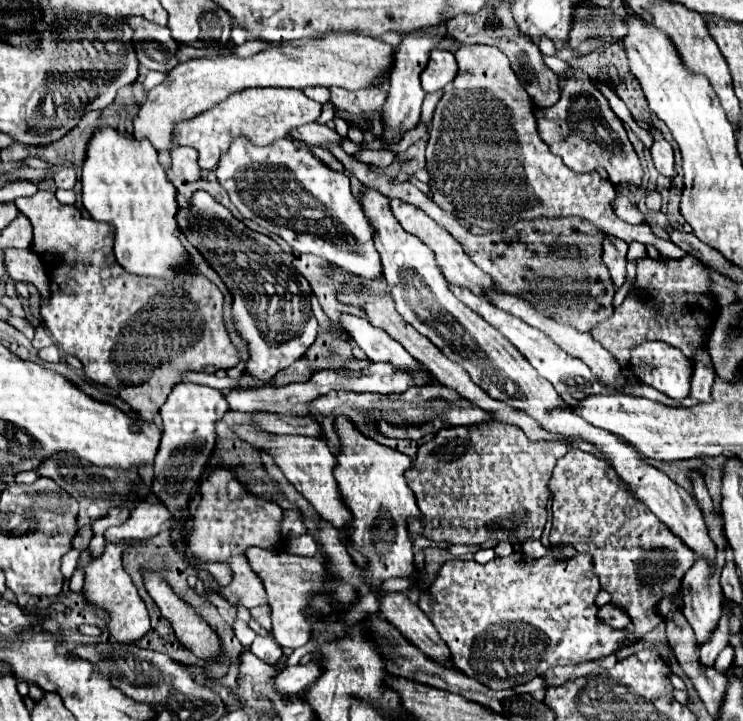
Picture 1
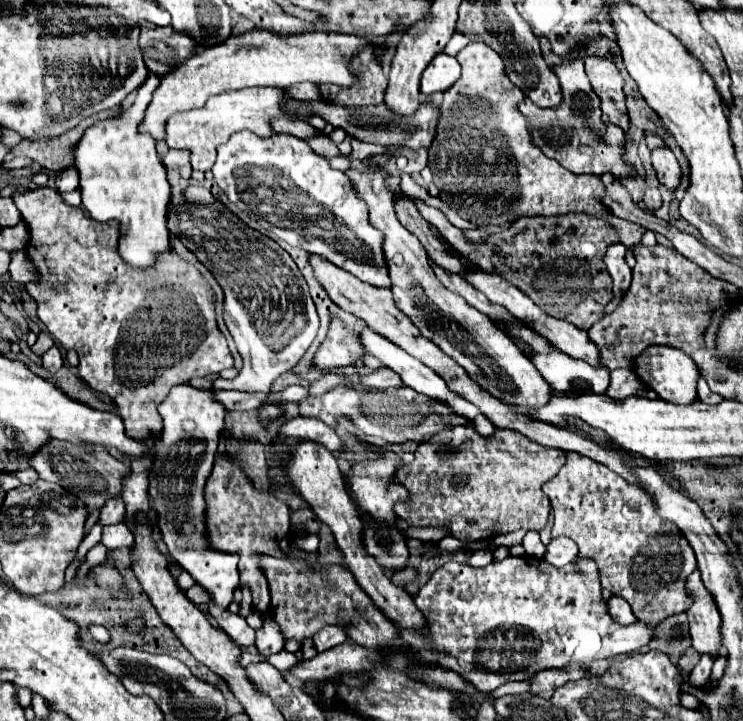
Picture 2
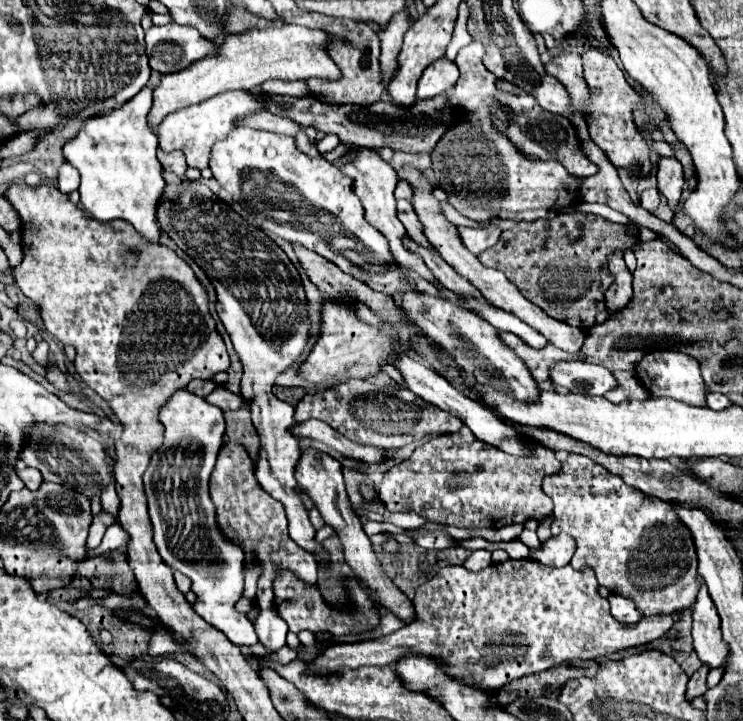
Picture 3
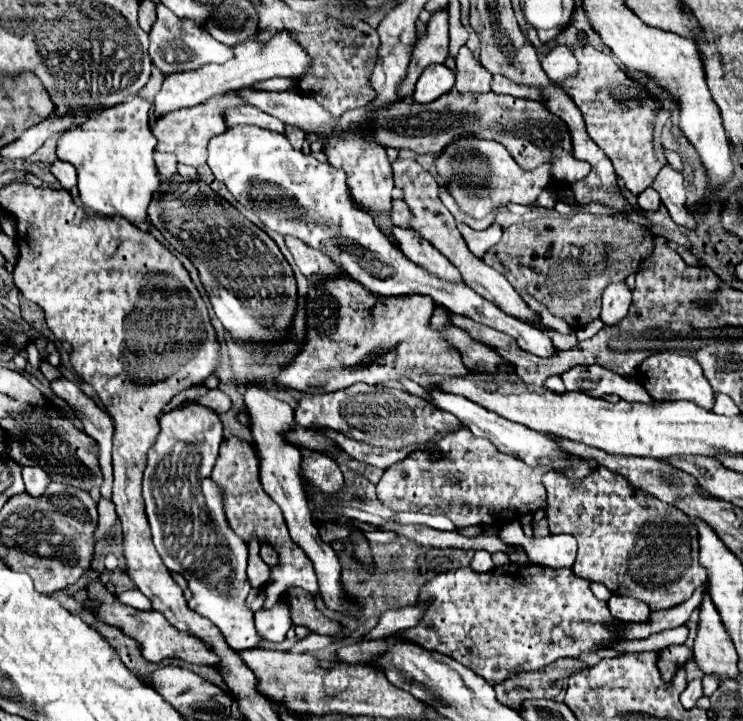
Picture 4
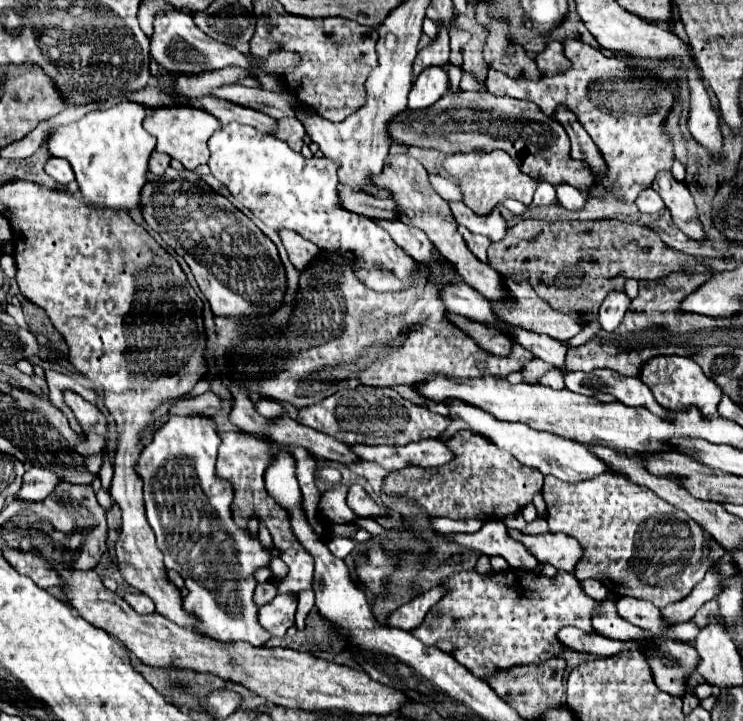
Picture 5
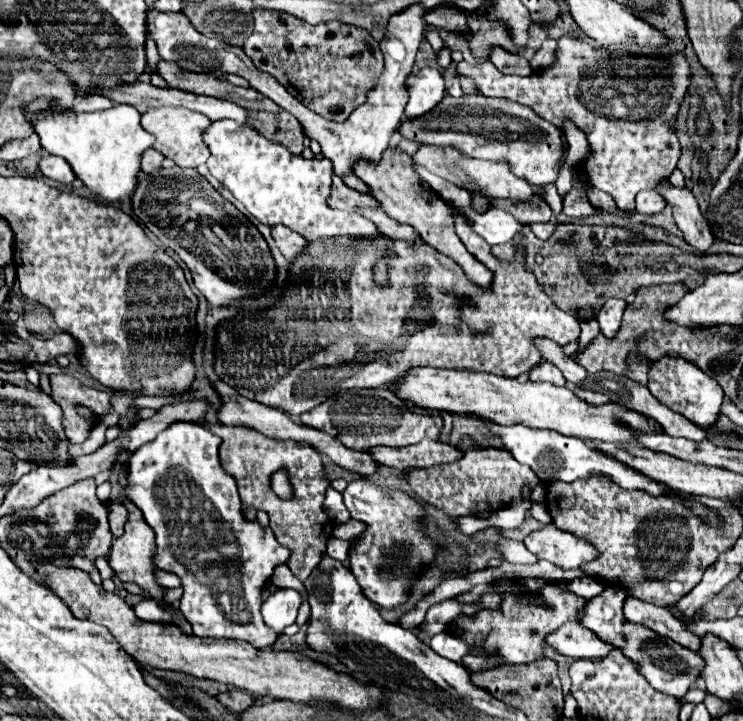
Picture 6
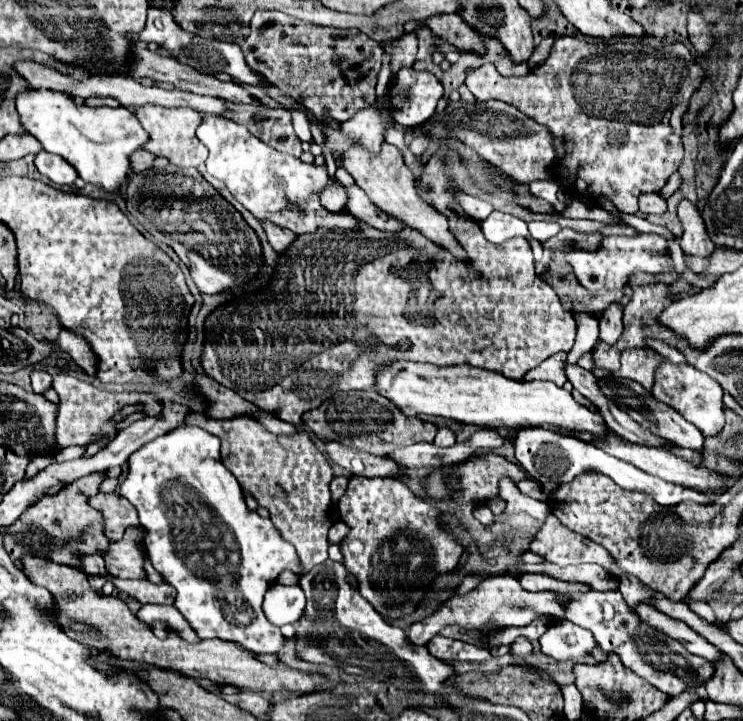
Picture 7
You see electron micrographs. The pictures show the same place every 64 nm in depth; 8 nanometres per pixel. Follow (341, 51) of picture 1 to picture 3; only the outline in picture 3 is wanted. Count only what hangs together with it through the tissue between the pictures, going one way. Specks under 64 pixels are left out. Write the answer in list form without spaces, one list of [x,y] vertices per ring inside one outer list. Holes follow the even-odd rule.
[[[262,24],[260,28],[242,32],[240,36],[228,36],[220,46],[220,56],[198,60],[192,68],[166,74],[162,84],[154,90],[154,106],[148,114],[148,124],[156,128],[166,114],[200,104],[220,92],[252,90],[270,78],[280,80],[306,80],[306,78],[340,78],[340,70],[324,52],[328,34],[304,26],[290,24]]]

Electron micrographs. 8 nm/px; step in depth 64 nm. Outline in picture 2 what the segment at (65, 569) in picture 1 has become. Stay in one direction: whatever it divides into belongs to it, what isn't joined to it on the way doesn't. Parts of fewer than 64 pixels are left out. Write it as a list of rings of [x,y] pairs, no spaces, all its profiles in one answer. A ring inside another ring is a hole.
[[[96,522],[96,524],[92,526],[92,530],[90,530],[88,536],[84,538],[84,542],[80,544],[80,548],[78,548],[74,560],[71,562],[70,565],[73,565],[78,562],[87,554],[90,548],[92,548],[92,546],[96,546],[96,544],[101,542],[102,530],[103,526],[102,524],[98,524],[98,522]]]

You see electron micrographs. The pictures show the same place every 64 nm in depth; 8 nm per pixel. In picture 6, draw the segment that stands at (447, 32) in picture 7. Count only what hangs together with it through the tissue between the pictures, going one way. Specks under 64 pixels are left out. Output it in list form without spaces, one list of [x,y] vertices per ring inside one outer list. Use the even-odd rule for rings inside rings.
[[[436,8],[428,14],[424,14],[424,22],[434,26],[434,28],[442,28],[442,30],[450,30],[456,34],[464,34],[470,30],[466,14],[452,10],[452,8]]]

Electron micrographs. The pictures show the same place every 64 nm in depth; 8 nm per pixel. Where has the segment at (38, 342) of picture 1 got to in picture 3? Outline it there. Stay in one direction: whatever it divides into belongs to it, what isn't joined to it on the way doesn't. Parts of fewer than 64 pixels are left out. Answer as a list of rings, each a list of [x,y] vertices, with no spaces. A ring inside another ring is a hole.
[[[40,342],[38,346],[36,346],[36,350],[34,350],[34,360],[40,364],[40,366],[44,366],[44,368],[50,368],[50,362],[48,362],[48,344],[46,342]]]

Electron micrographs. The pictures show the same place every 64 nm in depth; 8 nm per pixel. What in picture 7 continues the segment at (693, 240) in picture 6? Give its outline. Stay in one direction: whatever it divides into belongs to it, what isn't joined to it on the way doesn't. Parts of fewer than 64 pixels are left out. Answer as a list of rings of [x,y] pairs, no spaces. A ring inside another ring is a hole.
[[[682,200],[678,206],[678,218],[682,222],[684,234],[680,238],[680,246],[682,252],[692,258],[690,270],[694,274],[704,274],[706,272],[706,264],[708,264],[708,256],[714,252],[714,244],[708,238],[708,232],[704,228],[704,220],[700,220],[700,212],[698,208],[688,202]]]

